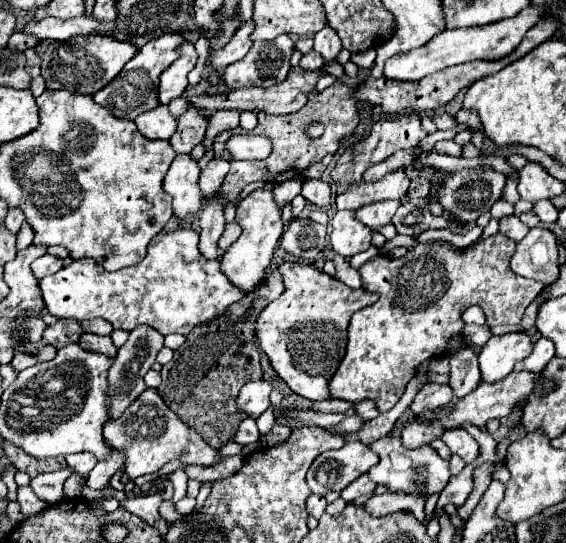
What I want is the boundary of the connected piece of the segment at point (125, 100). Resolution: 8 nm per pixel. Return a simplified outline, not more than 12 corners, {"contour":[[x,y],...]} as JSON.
{"contour":[[184,37],[148,41],[92,99],[118,119],[156,109]]}

